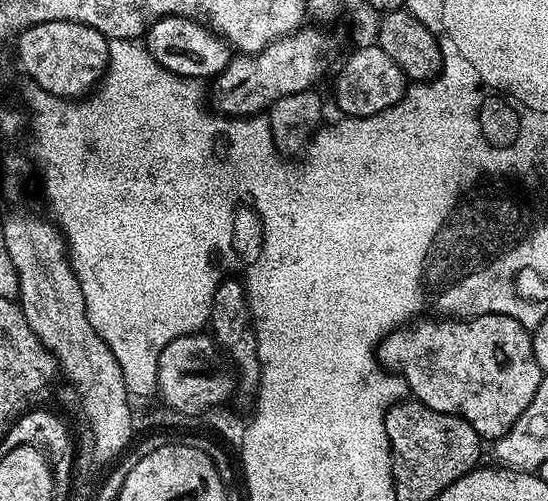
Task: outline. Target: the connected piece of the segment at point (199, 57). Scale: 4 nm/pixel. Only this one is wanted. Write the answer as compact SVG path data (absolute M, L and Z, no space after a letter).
M161 16L147 28L144 43L149 54L169 72L190 79L213 79L226 69L232 59L228 43L213 29L186 16Z

